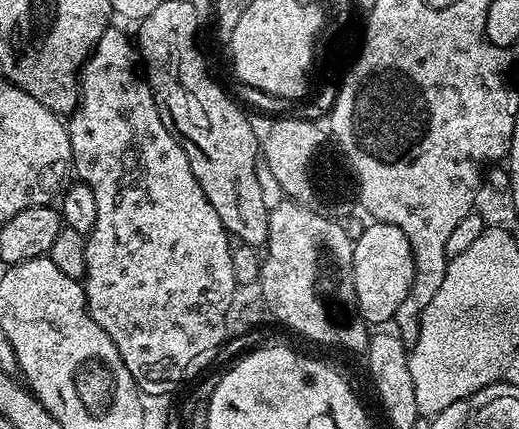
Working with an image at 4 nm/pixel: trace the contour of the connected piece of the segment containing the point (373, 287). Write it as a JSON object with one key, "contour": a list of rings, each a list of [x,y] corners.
{"contour":[[[388,222],[370,223],[371,227],[360,238],[354,239],[353,252],[353,284],[355,299],[359,305],[359,315],[364,322],[390,323],[394,319],[397,308],[409,296],[409,288],[413,284],[413,252],[405,232]]]}

